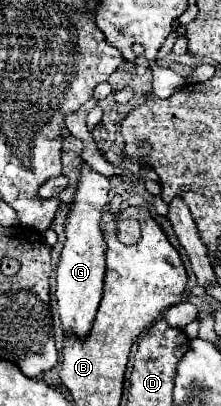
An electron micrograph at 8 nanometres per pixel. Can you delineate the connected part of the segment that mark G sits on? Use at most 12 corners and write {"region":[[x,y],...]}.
{"region":[[89,165],[65,221],[55,295],[65,333],[103,297],[109,177]]}

